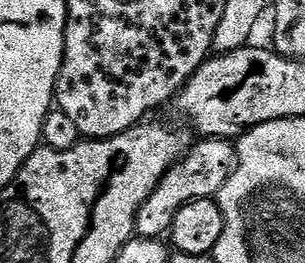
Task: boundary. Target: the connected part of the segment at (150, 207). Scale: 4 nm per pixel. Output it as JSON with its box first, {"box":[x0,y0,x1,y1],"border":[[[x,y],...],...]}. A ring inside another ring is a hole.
{"box":[136,138,237,239],"border":[[[202,138],[201,143],[194,142],[185,152],[184,159],[176,167],[167,172],[159,181],[159,185],[143,201],[143,205],[137,214],[136,234],[143,239],[161,239],[168,236],[171,229],[171,221],[175,221],[175,213],[184,203],[190,203],[196,199],[212,199],[227,185],[227,177],[237,167],[237,148],[227,139]]]}

